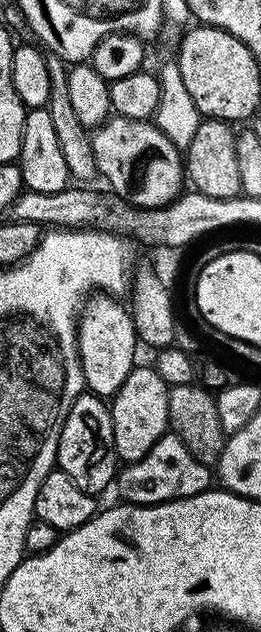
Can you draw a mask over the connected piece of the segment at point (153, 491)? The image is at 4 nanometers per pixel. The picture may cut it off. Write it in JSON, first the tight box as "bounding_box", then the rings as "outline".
{"bounding_box":[114,431,213,505],"outline":[[[169,431],[160,436],[158,443],[154,443],[154,447],[150,447],[142,459],[127,462],[119,470],[114,485],[120,488],[121,502],[129,505],[161,505],[167,501],[176,501],[179,497],[205,493],[213,481],[213,470],[198,463],[198,459],[190,455],[186,443],[182,443],[176,433]]]}

